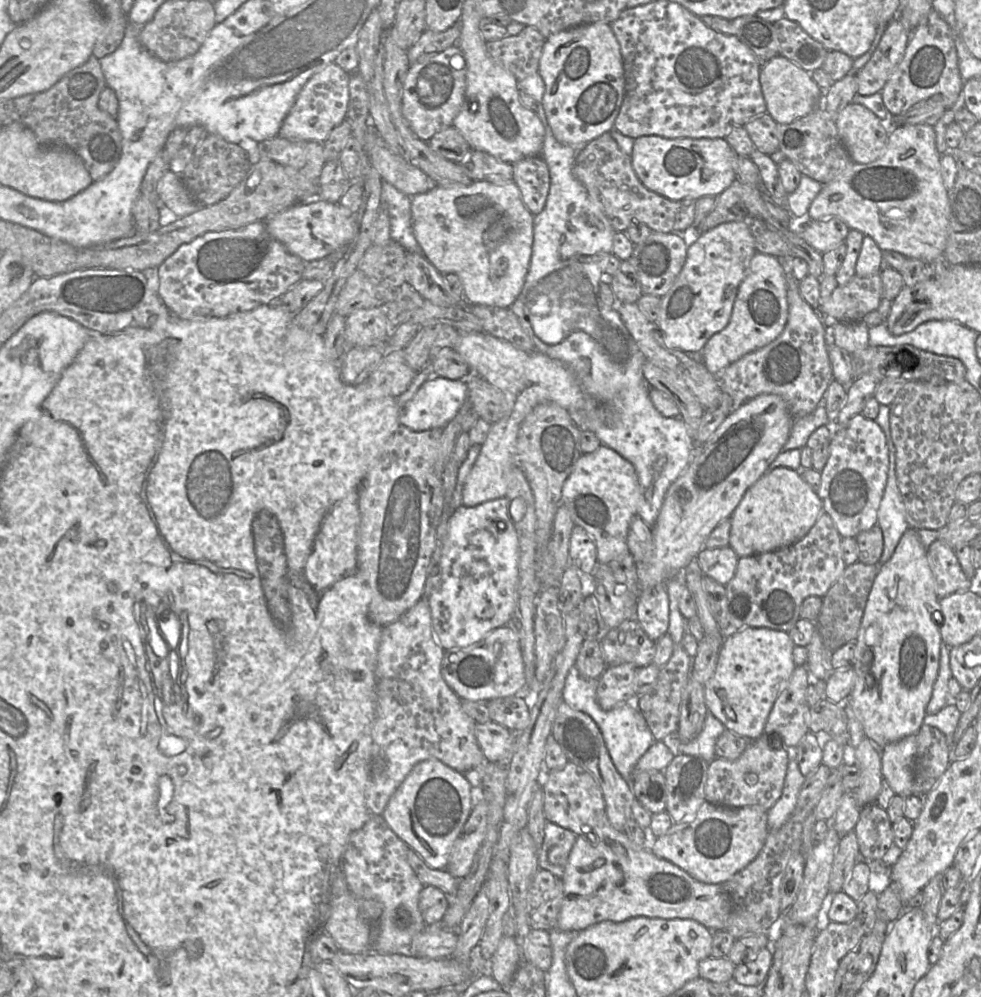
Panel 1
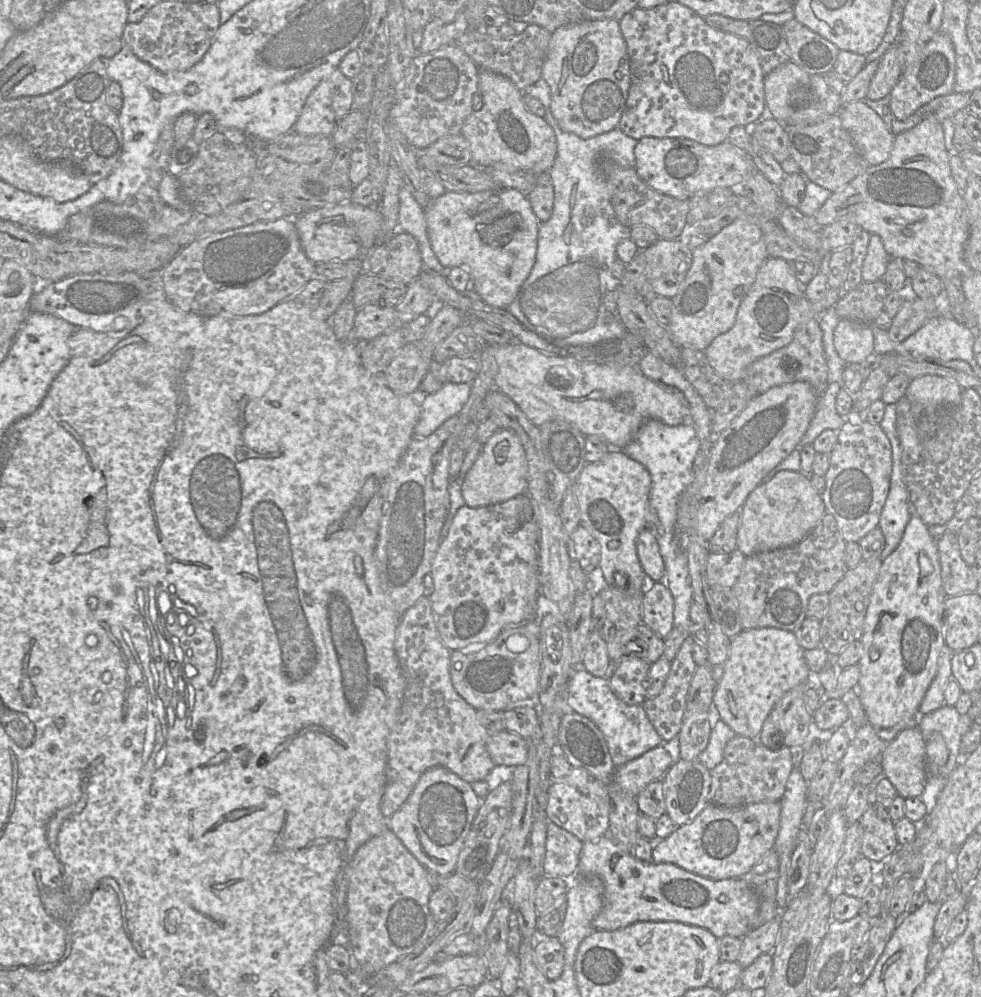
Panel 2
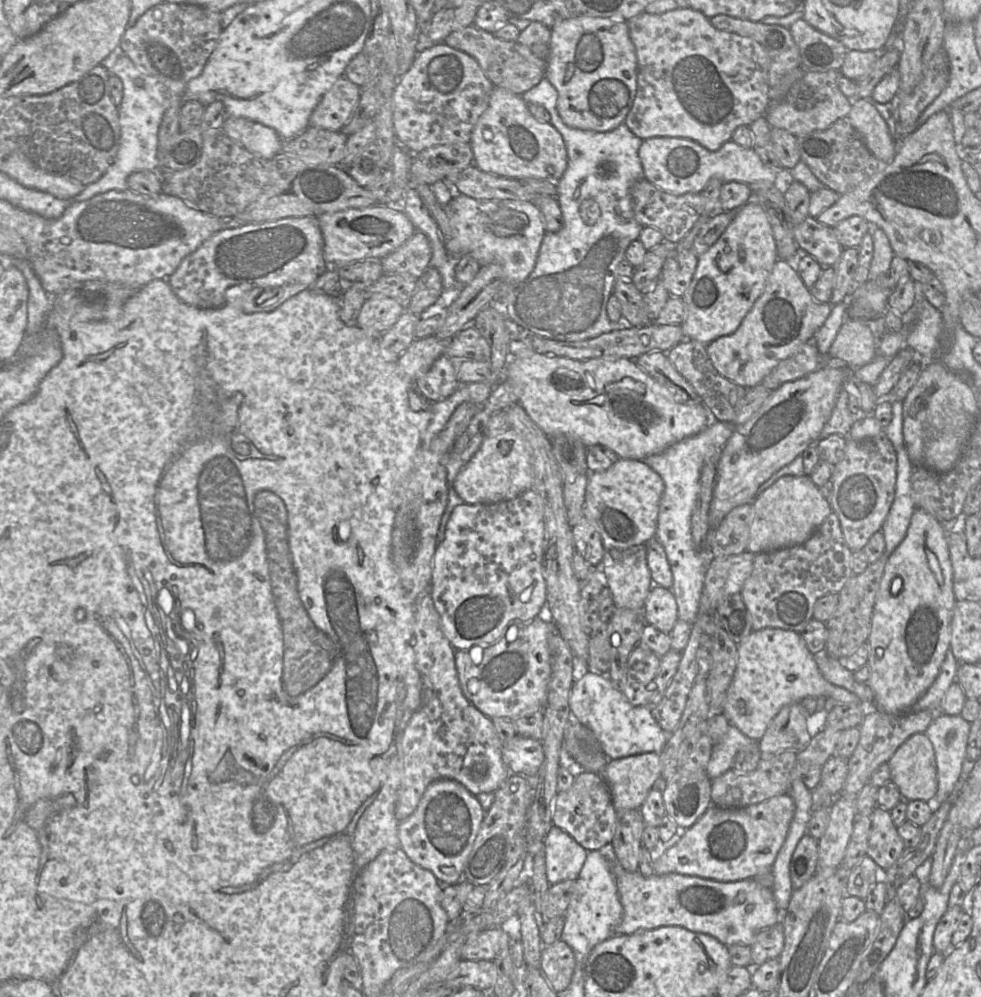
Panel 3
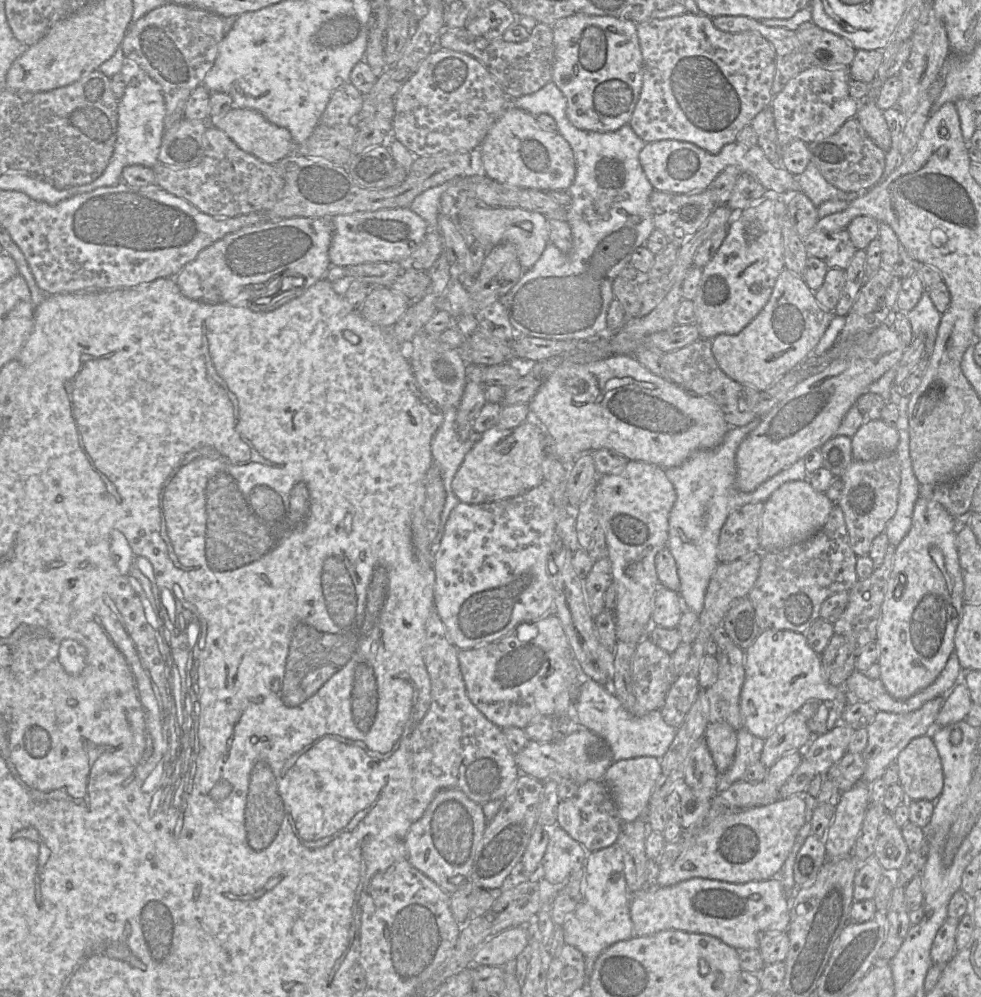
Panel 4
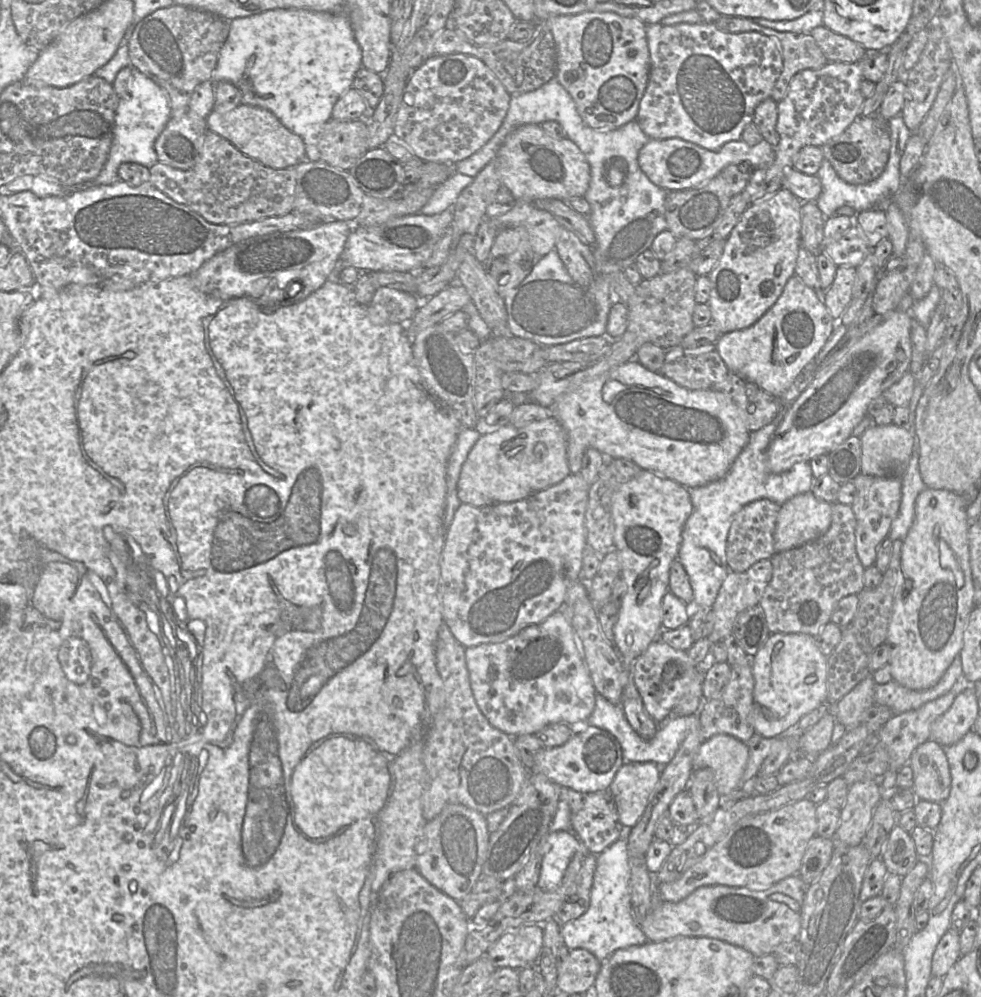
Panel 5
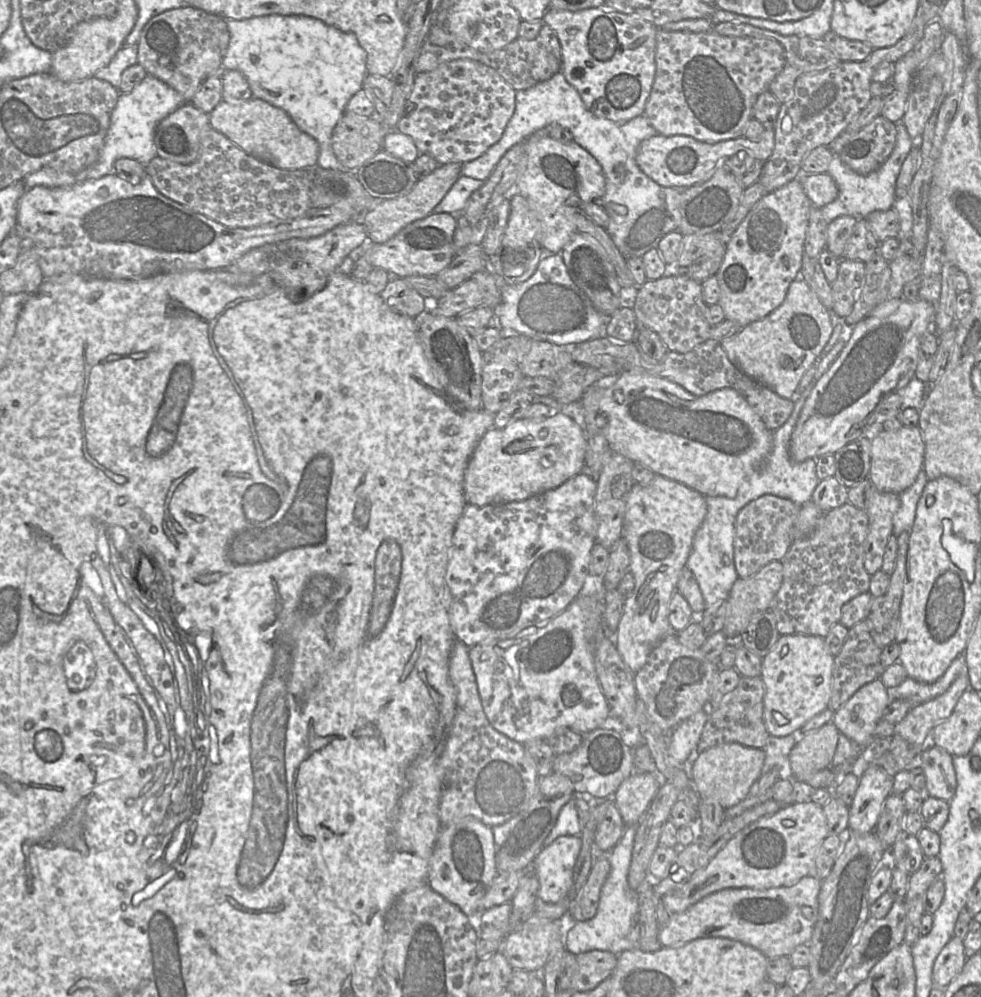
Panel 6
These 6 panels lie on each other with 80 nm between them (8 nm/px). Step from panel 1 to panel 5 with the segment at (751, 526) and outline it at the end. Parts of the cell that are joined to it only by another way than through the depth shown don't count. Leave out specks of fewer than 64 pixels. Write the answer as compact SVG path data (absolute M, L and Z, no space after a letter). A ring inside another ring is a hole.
M812 491L781 504L774 532L774 547L782 552L811 542L830 527L832 504L818 499Z

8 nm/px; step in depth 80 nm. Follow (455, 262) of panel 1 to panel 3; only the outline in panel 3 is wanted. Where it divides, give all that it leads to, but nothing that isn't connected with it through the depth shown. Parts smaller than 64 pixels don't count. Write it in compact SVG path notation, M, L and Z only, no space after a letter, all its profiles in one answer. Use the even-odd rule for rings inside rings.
M461 194L453 197L443 208L452 228L450 238L446 239L444 243L451 256L460 258L464 255L471 255L481 266L493 263L501 265L504 280L512 287L523 282L533 271L546 233L542 214L533 202L499 199L477 200Z

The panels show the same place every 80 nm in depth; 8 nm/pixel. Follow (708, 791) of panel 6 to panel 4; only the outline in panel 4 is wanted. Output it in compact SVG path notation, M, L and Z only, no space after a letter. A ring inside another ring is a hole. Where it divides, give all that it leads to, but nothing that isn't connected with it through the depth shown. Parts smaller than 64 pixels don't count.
M724 721L707 725L705 741L719 774L725 772L734 760L737 747L736 732Z

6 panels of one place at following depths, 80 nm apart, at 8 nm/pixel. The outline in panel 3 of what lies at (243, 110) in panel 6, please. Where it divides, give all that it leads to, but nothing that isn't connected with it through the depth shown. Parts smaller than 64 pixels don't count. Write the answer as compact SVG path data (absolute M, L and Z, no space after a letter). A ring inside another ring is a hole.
M227 117L222 130L230 139L265 160L271 160L282 150L283 140L276 131L258 122L241 117Z

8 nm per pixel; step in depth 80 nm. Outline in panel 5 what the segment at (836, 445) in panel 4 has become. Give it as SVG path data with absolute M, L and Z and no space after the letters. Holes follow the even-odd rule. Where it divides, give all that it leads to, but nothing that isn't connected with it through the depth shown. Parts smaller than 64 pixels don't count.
M850 436L827 454L829 474L840 485L853 481L861 473L860 437Z

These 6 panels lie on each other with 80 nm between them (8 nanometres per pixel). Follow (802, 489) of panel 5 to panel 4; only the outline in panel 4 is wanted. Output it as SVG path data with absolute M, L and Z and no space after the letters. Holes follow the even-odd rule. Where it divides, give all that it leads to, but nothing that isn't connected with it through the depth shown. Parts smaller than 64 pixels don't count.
M756 418L742 427L730 427L718 446L698 451L682 464L665 469L665 474L674 486L677 495L669 515L667 547L677 564L681 583L678 594L696 614L700 614L704 607L709 581L719 564L718 541L728 516L743 505L764 503L786 482L808 479L804 460L800 459L751 492L743 492L737 488L735 483L737 449L745 437L756 428L760 419Z

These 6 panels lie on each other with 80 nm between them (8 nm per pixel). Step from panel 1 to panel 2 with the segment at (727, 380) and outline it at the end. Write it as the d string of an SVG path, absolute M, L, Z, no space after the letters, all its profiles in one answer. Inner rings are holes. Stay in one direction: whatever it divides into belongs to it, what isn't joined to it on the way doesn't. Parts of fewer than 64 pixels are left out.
M809 319L801 323L789 344L754 361L746 370L743 382L756 395L769 389L791 382L806 382L817 393L821 393L828 380L828 367L823 350L822 332L817 319Z

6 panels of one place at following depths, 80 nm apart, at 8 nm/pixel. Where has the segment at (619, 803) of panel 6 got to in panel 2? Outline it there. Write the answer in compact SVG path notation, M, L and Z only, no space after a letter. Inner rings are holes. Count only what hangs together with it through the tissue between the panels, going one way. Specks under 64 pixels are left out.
M660 745L643 755L615 768L615 779L619 786L636 797L650 782L662 779L673 761Z

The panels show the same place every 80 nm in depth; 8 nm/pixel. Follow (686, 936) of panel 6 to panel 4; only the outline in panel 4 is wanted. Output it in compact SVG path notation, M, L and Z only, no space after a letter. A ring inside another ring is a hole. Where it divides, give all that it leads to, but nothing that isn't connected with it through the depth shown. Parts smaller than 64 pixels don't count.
M777 877L746 883L691 878L670 886L636 891L630 894L629 907L635 936L649 936L664 930L680 930L717 937L735 949L758 949L759 933L770 930L787 932L790 922L789 897Z

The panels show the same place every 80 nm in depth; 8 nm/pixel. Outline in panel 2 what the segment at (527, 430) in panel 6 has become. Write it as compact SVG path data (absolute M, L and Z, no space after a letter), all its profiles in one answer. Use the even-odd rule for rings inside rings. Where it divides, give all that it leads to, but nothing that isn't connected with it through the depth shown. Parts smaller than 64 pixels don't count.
M501 428L482 446L482 450L466 473L461 493L465 504L479 507L506 501L527 492L528 461L520 439L510 430Z

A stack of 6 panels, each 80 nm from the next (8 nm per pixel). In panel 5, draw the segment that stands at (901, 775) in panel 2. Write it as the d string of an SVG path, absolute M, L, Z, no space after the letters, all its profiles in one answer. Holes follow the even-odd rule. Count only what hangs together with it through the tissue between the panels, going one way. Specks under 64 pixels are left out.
M928 739L912 753L908 765L914 774L912 790L918 800L944 802L951 789L950 768L943 747Z

